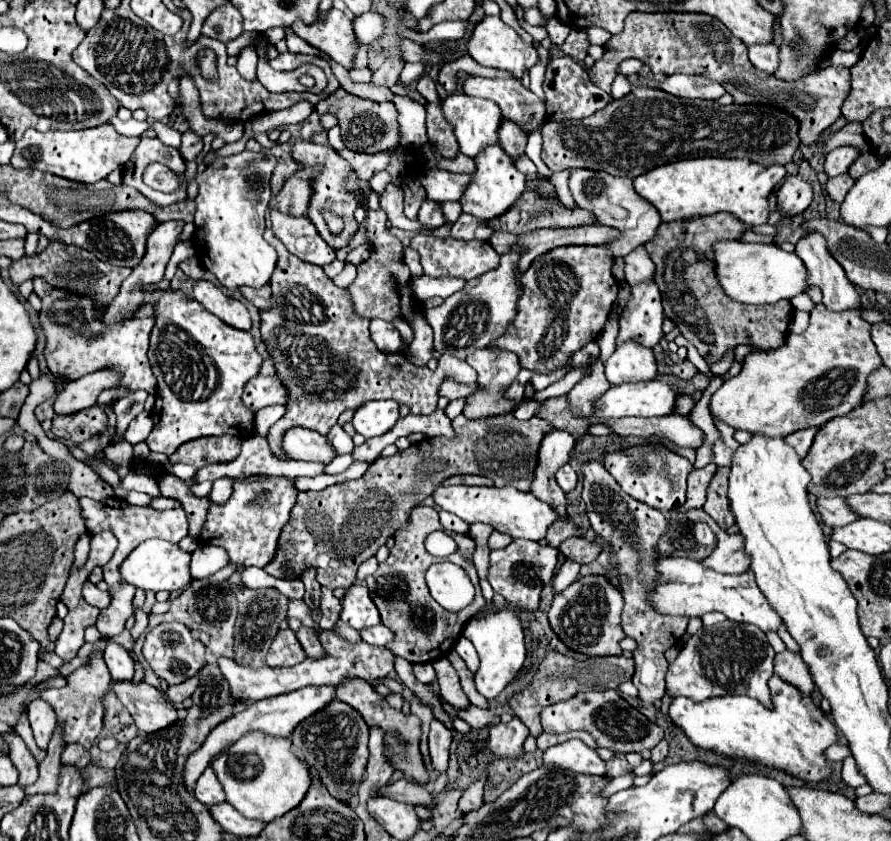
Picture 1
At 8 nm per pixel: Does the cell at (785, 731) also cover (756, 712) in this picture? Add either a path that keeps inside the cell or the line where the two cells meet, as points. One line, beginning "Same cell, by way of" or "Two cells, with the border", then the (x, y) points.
Same cell, by way of (771, 722)

